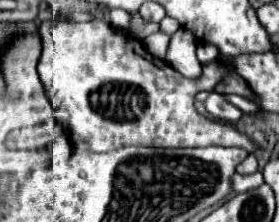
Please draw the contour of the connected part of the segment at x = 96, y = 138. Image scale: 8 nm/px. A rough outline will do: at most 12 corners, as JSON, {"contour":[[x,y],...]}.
{"contour":[[45,20],[55,120],[93,152],[255,150],[183,78],[105,20]]}

